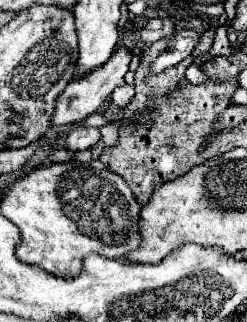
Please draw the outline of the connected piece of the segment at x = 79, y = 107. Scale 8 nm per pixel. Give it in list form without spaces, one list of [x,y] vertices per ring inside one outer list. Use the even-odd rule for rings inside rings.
[[[118,48],[110,56],[110,60],[106,64],[98,66],[98,70],[90,70],[90,74],[82,74],[82,76],[76,76],[74,80],[70,80],[68,86],[66,86],[66,90],[58,98],[58,104],[54,108],[54,114],[50,116],[50,128],[56,128],[60,124],[76,124],[76,122],[82,122],[82,118],[86,118],[92,112],[96,112],[98,108],[102,108],[108,102],[108,96],[112,94],[112,90],[118,84],[124,84],[124,74],[128,72],[130,58],[132,58],[132,54],[128,52],[128,48]]]

